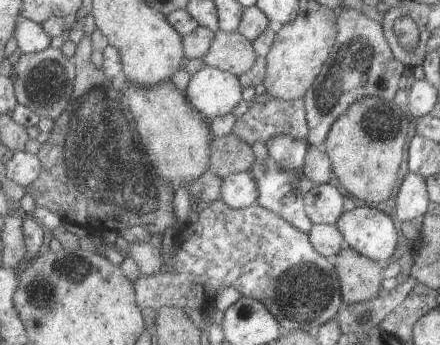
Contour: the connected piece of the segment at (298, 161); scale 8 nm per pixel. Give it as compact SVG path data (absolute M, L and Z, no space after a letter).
M280 134L267 143L270 155L286 169L300 171L308 163L309 139L296 139L292 135Z

